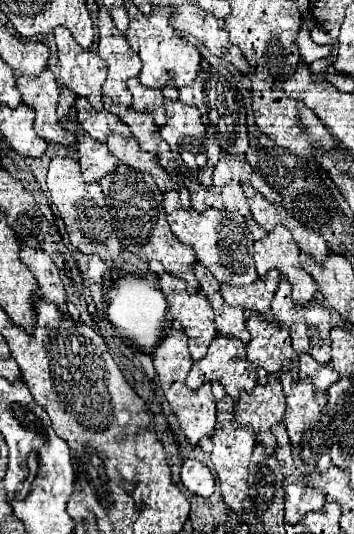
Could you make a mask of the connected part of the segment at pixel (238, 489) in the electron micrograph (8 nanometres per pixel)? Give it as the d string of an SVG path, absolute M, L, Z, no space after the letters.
M221 382L213 384L213 396L217 402L217 424L215 424L215 434L213 434L213 452L211 452L211 462L217 470L217 478L219 478L219 488L223 494L225 504L237 512L243 514L247 510L247 498L249 496L249 486L247 486L247 472L249 472L249 458L255 446L255 438L253 438L253 428L251 426L243 426L237 424L233 418L235 412L235 402L233 398L229 398L225 394L225 388L221 386Z

